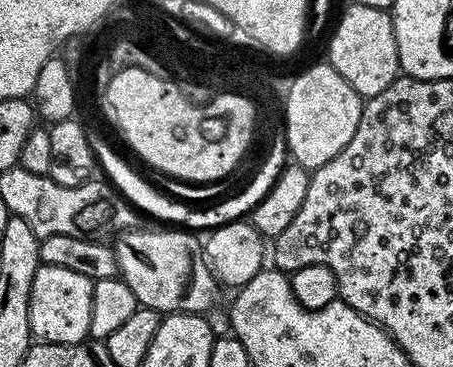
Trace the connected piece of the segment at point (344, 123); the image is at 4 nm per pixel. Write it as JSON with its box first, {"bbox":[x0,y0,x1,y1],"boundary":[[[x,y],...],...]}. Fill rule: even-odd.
{"bbox":[288,64,364,171],"boundary":[[[330,64],[311,66],[304,74],[294,75],[290,95],[291,145],[288,147],[294,165],[304,166],[307,171],[333,160],[357,132],[361,120],[364,99],[352,88]]]}

